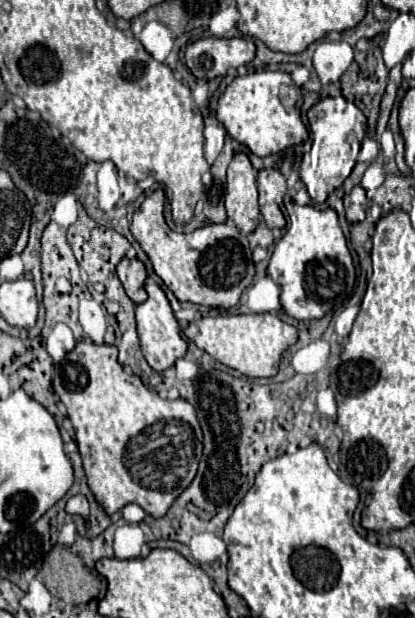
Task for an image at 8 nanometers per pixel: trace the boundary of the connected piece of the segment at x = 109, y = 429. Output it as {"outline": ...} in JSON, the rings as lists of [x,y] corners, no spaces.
{"outline":[[[79,341],[65,361],[55,365],[53,391],[59,395],[75,427],[89,489],[103,509],[113,515],[127,503],[137,503],[153,519],[163,517],[173,501],[191,485],[201,461],[203,433],[193,405],[185,399],[161,399],[155,391],[147,389],[137,375],[123,371],[117,361],[117,347],[95,345],[91,341]]]}

